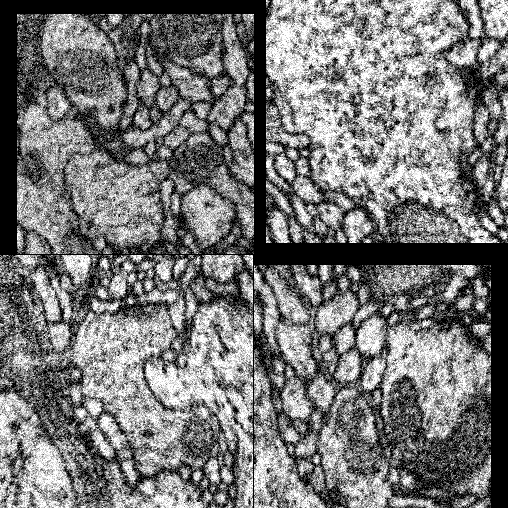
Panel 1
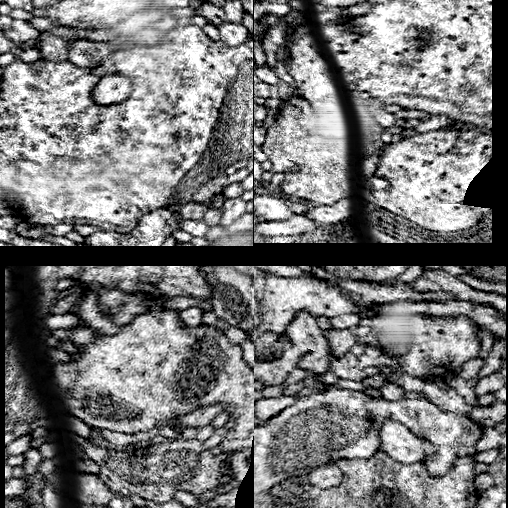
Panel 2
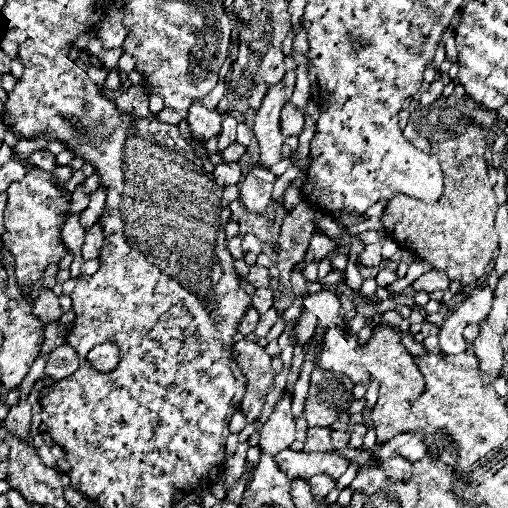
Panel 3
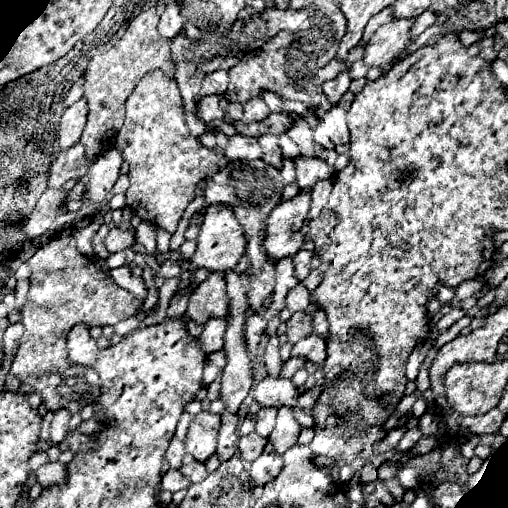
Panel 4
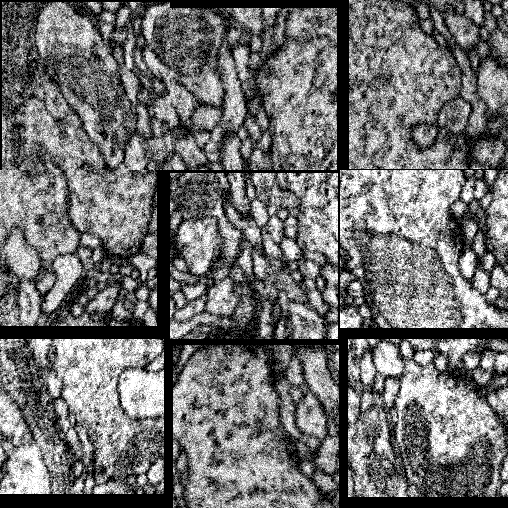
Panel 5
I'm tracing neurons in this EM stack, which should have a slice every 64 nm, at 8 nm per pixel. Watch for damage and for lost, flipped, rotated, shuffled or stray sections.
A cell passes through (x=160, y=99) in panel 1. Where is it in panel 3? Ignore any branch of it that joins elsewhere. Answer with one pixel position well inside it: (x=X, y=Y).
(x=320, y=485)

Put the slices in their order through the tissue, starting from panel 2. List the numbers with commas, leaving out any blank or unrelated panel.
2, 3, 5, 1, 4

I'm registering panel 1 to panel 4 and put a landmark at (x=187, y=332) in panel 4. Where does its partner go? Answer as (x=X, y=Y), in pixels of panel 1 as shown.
(x=225, y=300)

